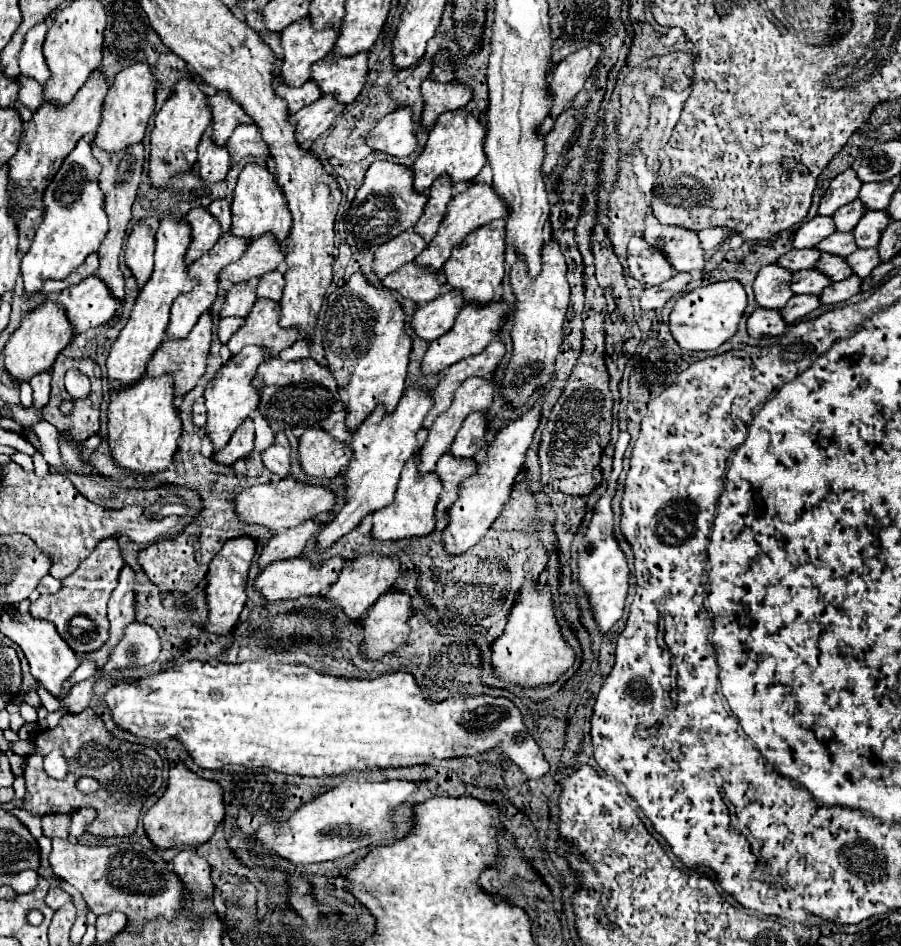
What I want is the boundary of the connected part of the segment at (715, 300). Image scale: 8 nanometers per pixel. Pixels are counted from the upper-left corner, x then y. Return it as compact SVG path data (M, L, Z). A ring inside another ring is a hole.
M723 280L703 288L695 288L681 296L671 312L671 334L685 350L717 350L727 342L739 326L739 320L747 308L747 292L739 280Z

